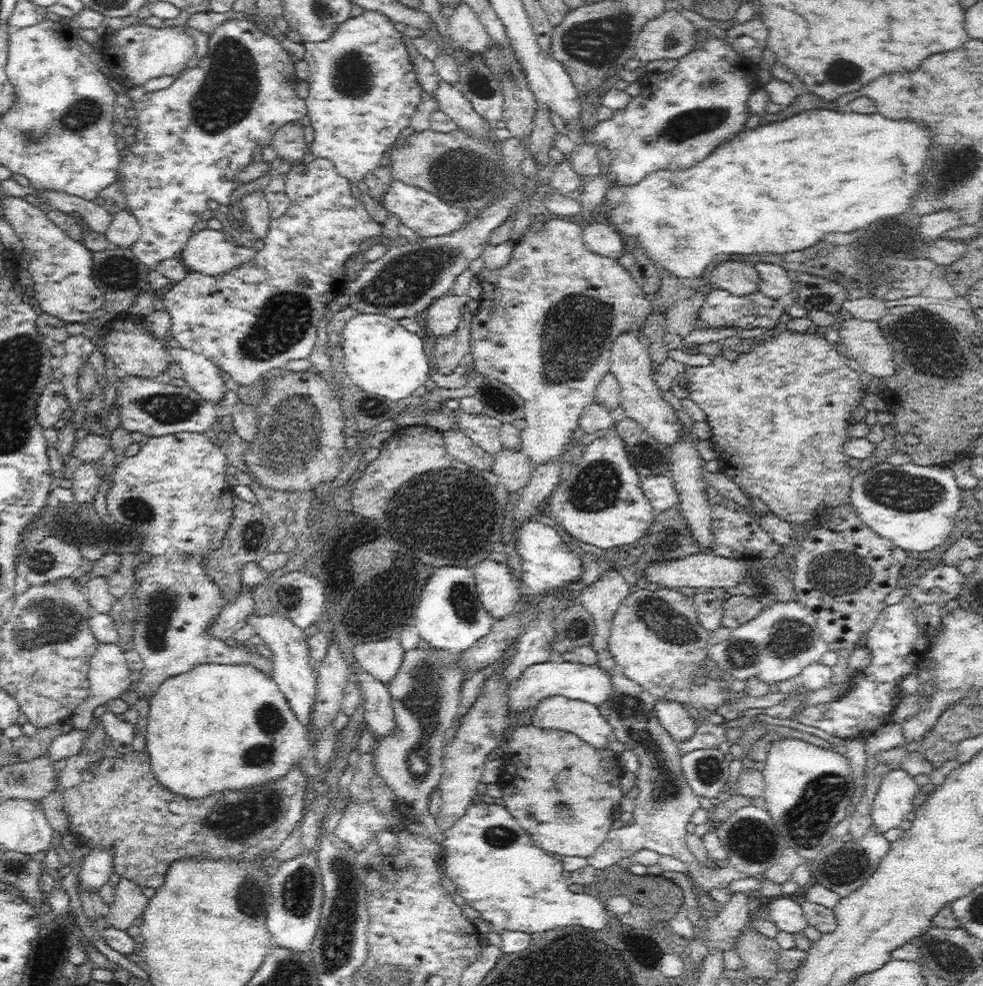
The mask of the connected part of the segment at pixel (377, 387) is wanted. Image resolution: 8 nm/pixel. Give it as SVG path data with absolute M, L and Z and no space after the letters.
M356 312L344 326L340 342L345 367L343 372L352 382L372 396L398 401L418 393L432 373L424 353L422 332L406 330L398 320L384 314Z

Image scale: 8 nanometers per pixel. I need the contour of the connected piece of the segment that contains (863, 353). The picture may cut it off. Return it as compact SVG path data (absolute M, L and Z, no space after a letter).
M850 318L840 322L838 331L840 342L846 344L846 355L848 358L855 359L864 368L864 372L878 377L890 376L895 373L892 344L888 343L882 334L878 322Z

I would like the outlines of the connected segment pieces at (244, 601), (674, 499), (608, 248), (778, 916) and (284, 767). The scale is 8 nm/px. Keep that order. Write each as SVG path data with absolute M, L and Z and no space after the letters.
M243 587L236 599L226 603L222 613L208 626L208 633L220 640L228 637L247 624L248 618L254 612L254 600L251 589Z
M669 474L642 479L641 488L655 513L677 508L680 503L678 492Z
M599 218L583 227L583 241L588 250L619 259L626 251L624 239L610 222Z
M789 896L772 899L768 904L768 914L778 930L784 930L787 933L801 933L809 925L801 905Z
M197 664L188 672L167 678L149 700L145 739L156 778L188 798L275 781L294 767L302 767L311 778L316 765L308 728L296 719L273 677L248 664Z

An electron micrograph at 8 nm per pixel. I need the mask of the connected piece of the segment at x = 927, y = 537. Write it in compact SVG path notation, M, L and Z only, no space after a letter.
M871 461L863 469L854 473L851 486L850 502L862 523L875 531L882 539L891 541L895 546L903 548L913 556L916 556L914 552L942 548L942 542L947 540L953 532L956 513L961 508L961 487L950 467L921 466L912 462L893 466L887 461L879 464Z

